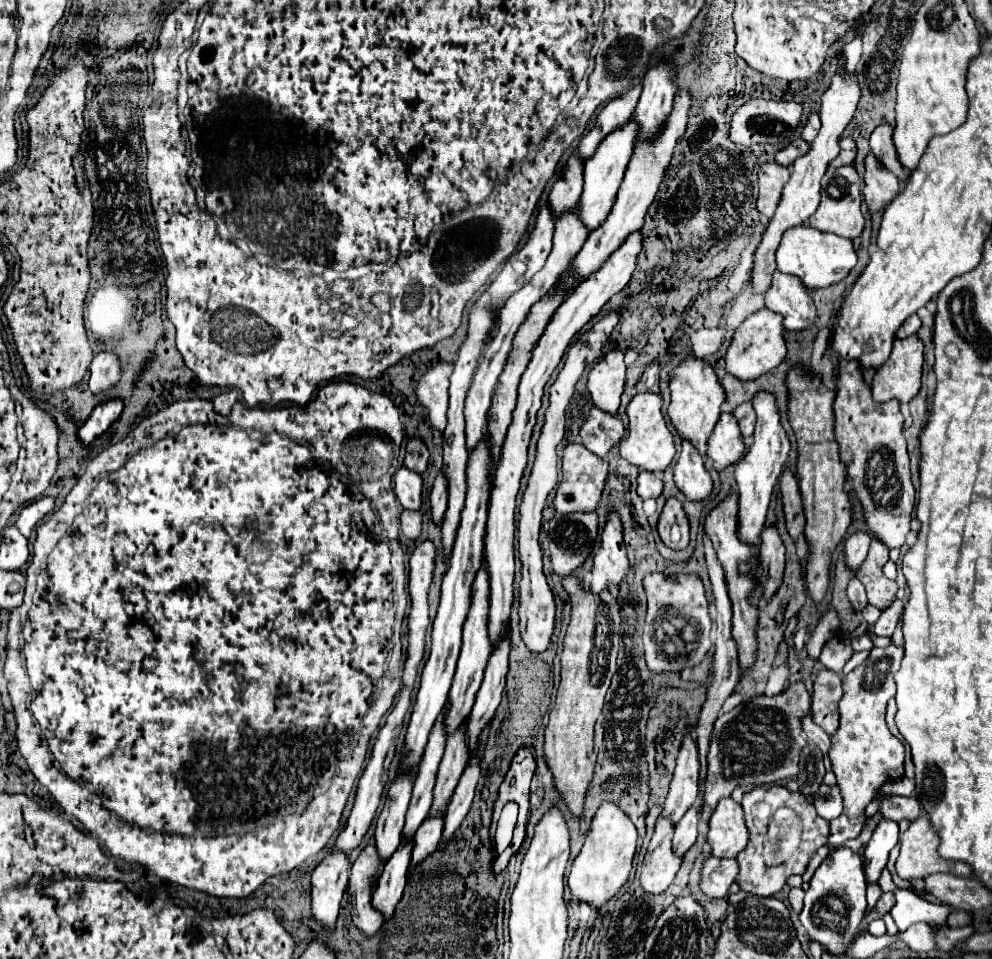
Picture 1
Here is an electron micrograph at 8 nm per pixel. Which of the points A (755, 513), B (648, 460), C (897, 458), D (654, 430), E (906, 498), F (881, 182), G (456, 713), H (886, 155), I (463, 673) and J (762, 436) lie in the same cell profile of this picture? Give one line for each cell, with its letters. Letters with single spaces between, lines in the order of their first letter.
A J
B D
C E
F
G I
H

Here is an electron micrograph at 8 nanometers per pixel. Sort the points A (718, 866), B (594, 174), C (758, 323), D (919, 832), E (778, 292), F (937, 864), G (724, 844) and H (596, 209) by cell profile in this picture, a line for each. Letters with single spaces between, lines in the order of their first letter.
A
B H
C
D F
E
G

